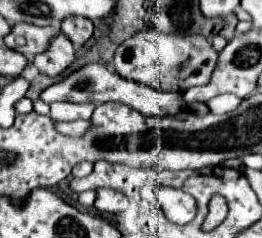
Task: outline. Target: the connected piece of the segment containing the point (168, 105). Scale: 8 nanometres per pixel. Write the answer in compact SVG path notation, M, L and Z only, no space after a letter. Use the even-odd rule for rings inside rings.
M89 63L83 69L71 73L67 79L47 87L41 93L41 99L45 103L55 103L55 101L71 101L71 103L93 103L93 105L101 105L101 103L125 103L131 109L143 113L143 115L171 115L177 113L183 107L183 99L181 93L165 93L165 91L157 91L145 85L139 85L135 81L123 81L123 77L119 77L115 71L109 71L105 65L101 63Z

